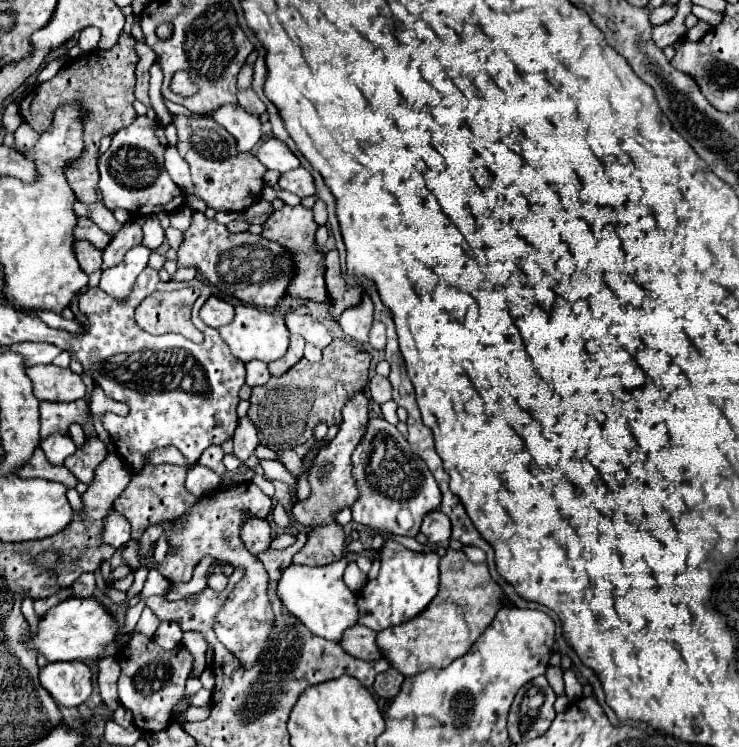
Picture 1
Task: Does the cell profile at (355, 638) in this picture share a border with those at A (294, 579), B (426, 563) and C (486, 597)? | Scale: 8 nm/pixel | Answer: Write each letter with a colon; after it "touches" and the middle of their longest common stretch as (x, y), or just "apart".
A: touches (345, 630)
B: touches (367, 627)
C: touches (377, 646)

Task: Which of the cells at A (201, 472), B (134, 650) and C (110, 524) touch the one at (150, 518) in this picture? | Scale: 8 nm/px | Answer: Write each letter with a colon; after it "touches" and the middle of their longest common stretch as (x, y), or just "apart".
A: touches (185, 488)
B: apart
C: touches (125, 517)

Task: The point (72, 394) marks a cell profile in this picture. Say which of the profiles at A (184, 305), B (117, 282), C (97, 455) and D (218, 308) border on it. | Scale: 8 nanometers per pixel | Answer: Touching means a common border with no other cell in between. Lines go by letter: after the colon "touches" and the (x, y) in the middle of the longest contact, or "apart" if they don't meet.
A: apart
B: apart
C: apart
D: apart

